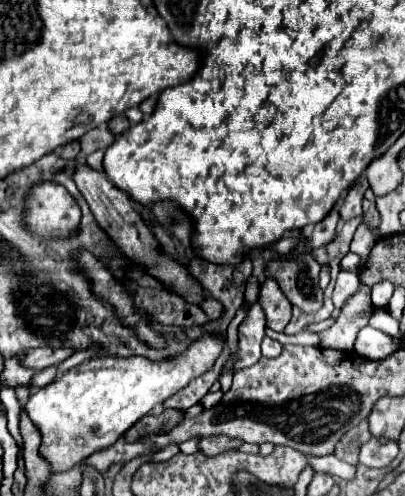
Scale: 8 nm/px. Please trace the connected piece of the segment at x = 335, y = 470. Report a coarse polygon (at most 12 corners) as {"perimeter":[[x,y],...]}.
{"perimeter":[[334,455],[306,457],[314,473],[352,479],[354,465]]}

